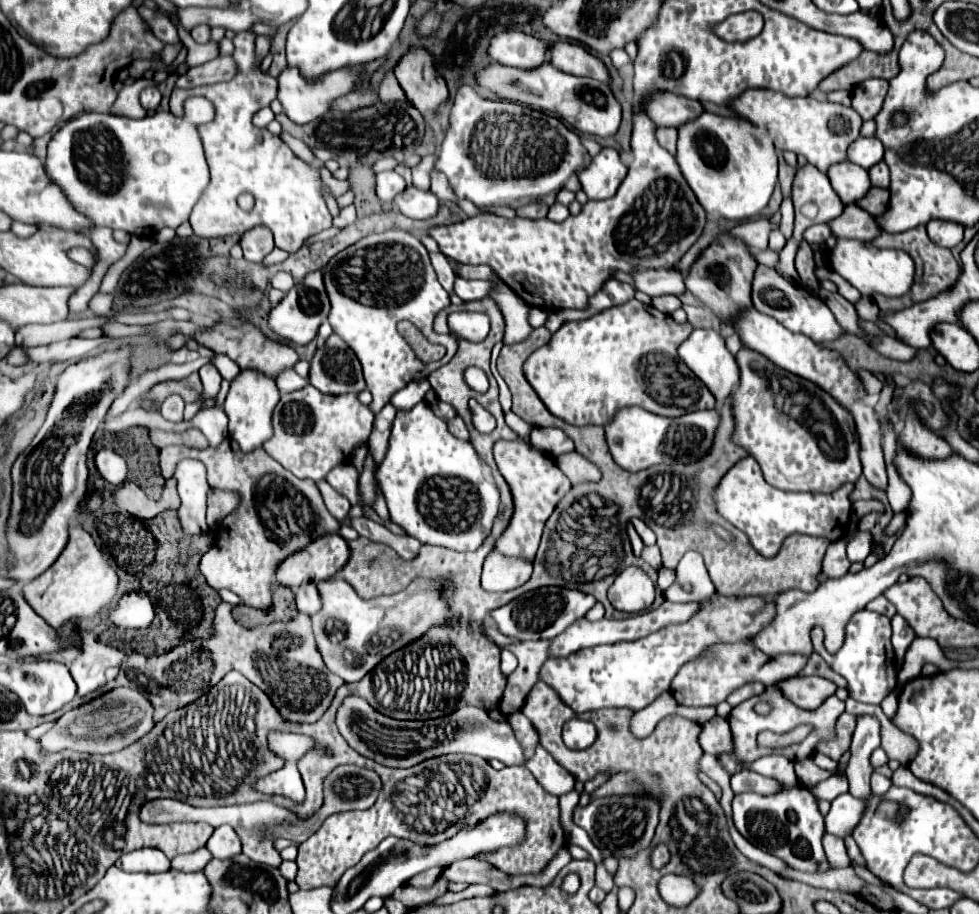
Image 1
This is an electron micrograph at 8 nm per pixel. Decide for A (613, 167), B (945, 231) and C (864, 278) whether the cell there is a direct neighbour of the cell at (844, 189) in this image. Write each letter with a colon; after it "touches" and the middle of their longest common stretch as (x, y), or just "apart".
A: apart
B: apart
C: apart

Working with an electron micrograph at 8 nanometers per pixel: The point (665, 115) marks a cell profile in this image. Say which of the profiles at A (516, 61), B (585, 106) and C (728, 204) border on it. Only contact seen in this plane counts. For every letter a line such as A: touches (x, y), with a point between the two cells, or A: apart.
A: apart
B: apart
C: touches (692, 120)

